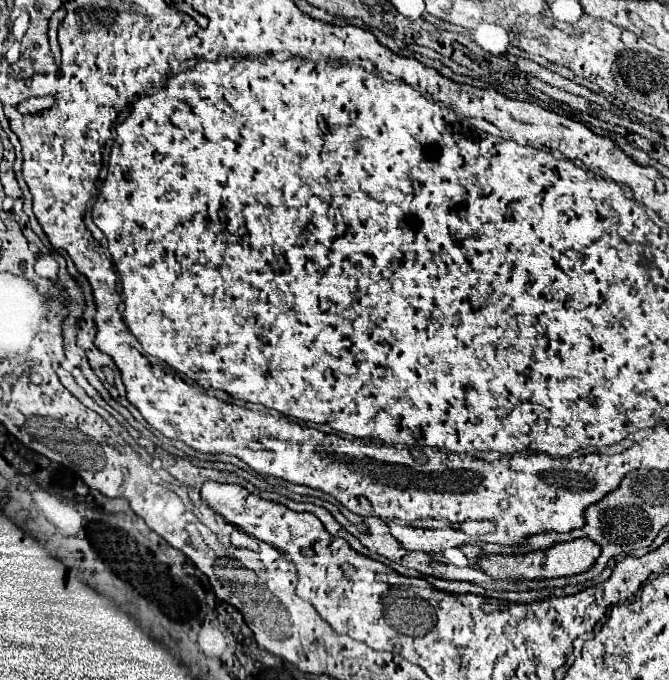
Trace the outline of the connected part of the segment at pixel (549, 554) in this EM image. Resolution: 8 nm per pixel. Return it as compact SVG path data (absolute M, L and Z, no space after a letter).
M573 539L573 541L565 541L565 543L555 543L547 549L541 551L531 551L525 555L481 555L477 559L479 567L495 579L541 579L541 577L565 577L565 575L575 575L581 571L587 571L595 559L599 557L601 549L599 545L595 545L595 541L587 541L587 539Z

